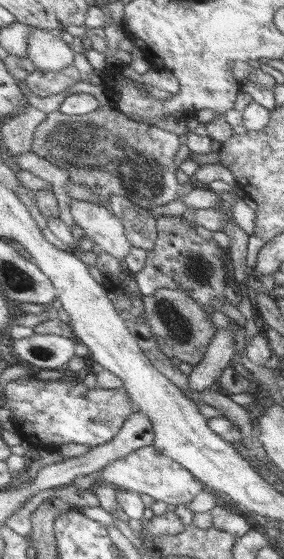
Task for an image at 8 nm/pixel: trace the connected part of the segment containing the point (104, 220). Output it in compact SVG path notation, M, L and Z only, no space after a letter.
M83 200L71 202L71 213L78 225L86 231L86 237L94 241L103 252L123 260L131 249L124 234L123 222L109 208Z

